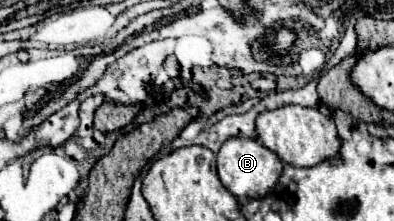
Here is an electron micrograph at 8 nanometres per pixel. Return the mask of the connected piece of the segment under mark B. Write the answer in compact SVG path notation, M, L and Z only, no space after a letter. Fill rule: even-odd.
M230 138L218 150L218 176L222 184L238 198L256 198L268 194L282 172L282 160L256 138Z

